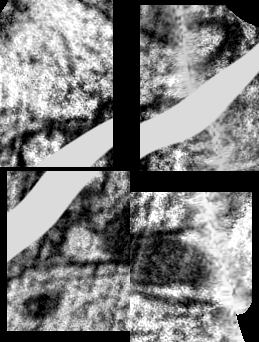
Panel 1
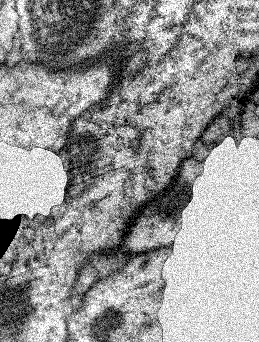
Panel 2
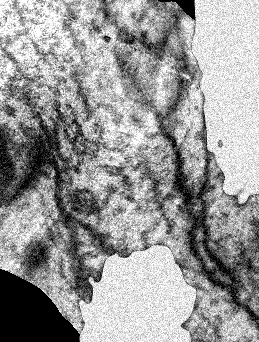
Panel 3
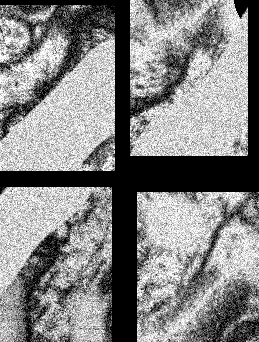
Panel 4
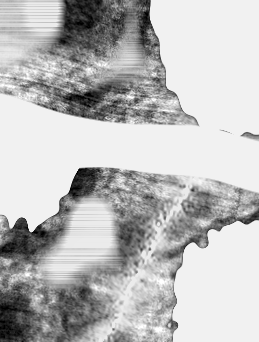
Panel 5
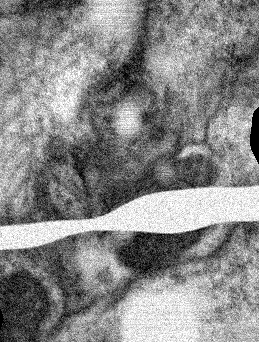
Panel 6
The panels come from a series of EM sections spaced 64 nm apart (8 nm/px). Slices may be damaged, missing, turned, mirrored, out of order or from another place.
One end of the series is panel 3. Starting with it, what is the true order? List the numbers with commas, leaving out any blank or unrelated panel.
3, 2, 5, 1, 6, 4

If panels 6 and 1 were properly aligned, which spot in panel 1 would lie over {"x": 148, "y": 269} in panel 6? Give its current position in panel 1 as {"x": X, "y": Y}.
{"x": 119, "y": 264}

